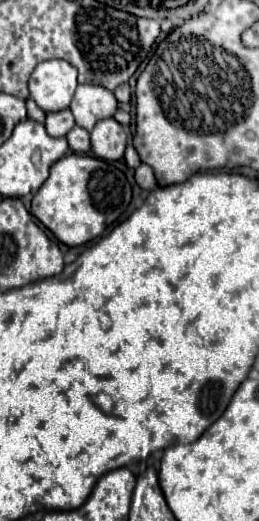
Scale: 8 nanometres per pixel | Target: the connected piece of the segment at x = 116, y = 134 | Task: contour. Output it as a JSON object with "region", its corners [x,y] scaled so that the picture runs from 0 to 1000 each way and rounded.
{"region":[[[444,226],[382,230],[351,253],[351,288],[398,307],[459,307],[483,292],[490,257]]]}

